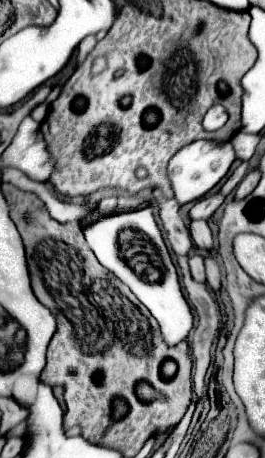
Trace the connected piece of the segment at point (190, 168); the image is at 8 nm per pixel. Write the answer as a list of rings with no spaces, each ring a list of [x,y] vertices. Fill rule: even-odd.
[[[196,140],[192,144],[186,144],[184,148],[180,148],[180,152],[176,152],[170,158],[170,162],[166,166],[166,176],[168,176],[168,182],[172,186],[174,198],[180,204],[188,204],[188,202],[202,198],[206,192],[210,192],[226,176],[232,162],[234,162],[234,148],[230,142]]]

